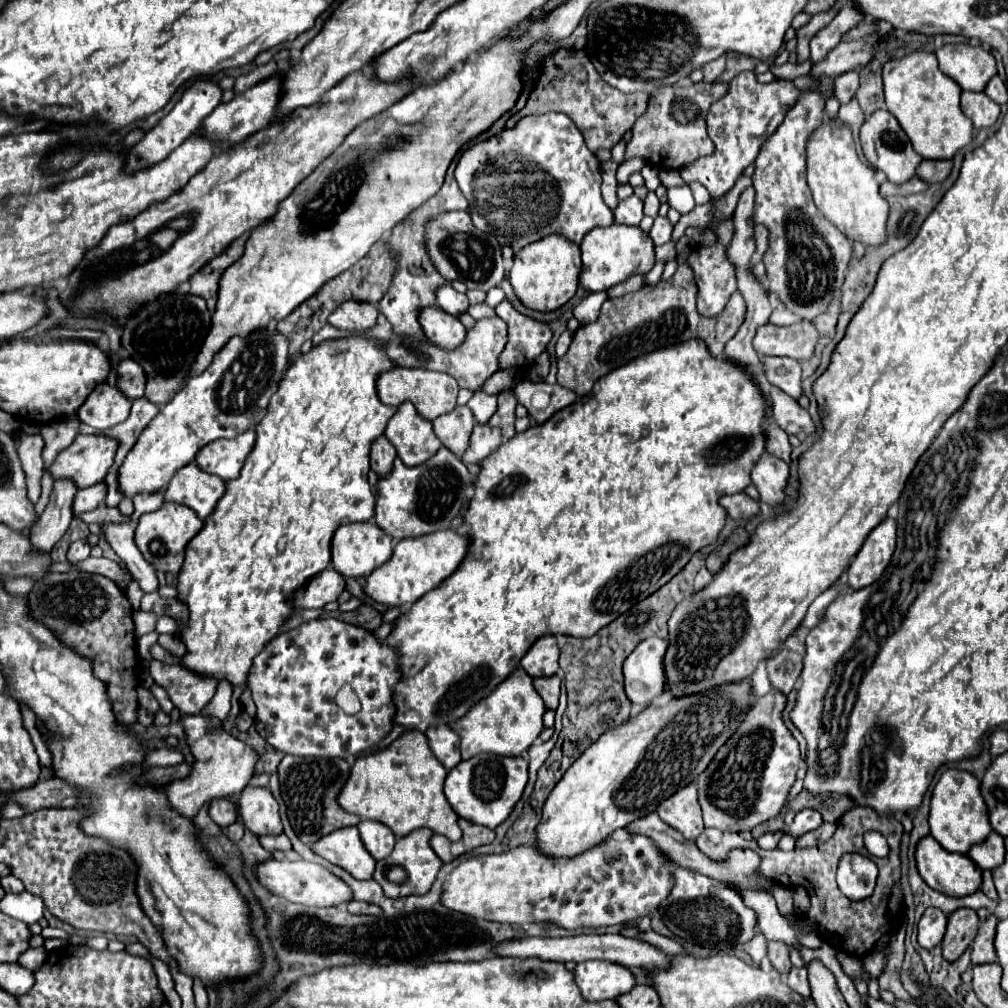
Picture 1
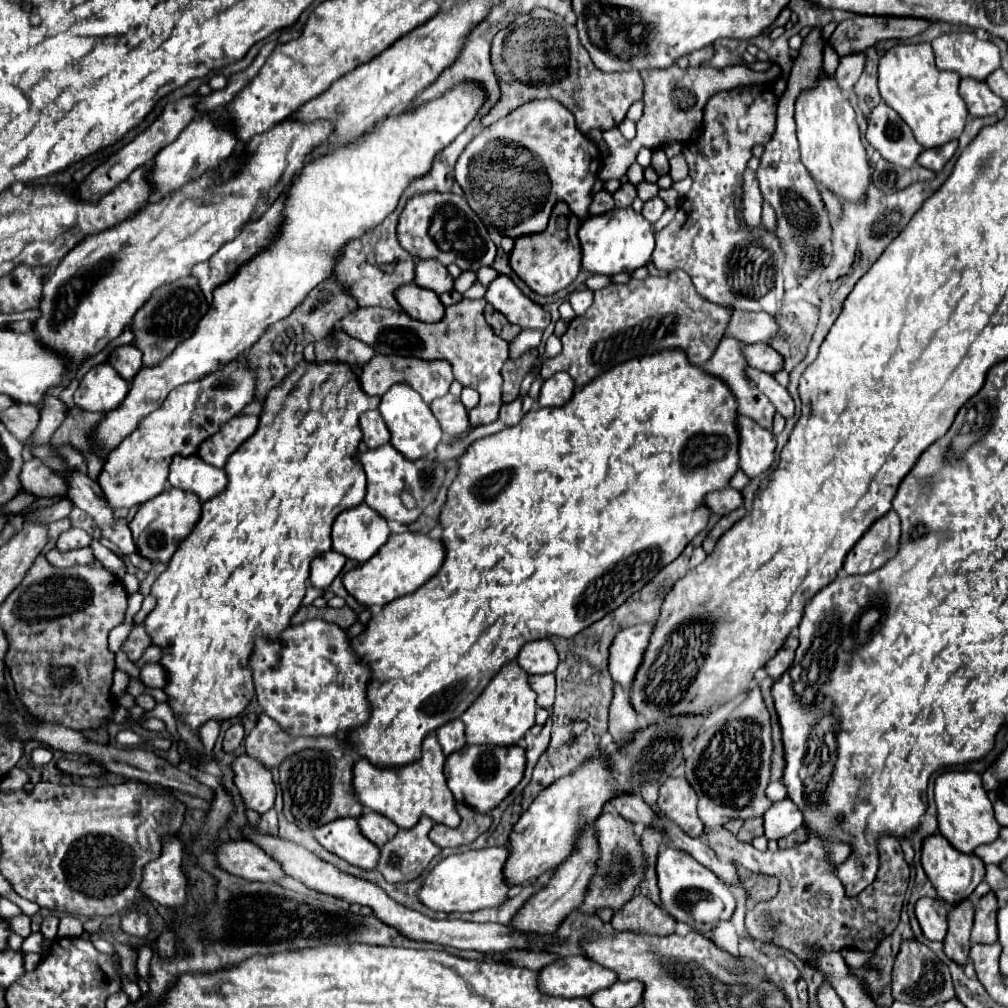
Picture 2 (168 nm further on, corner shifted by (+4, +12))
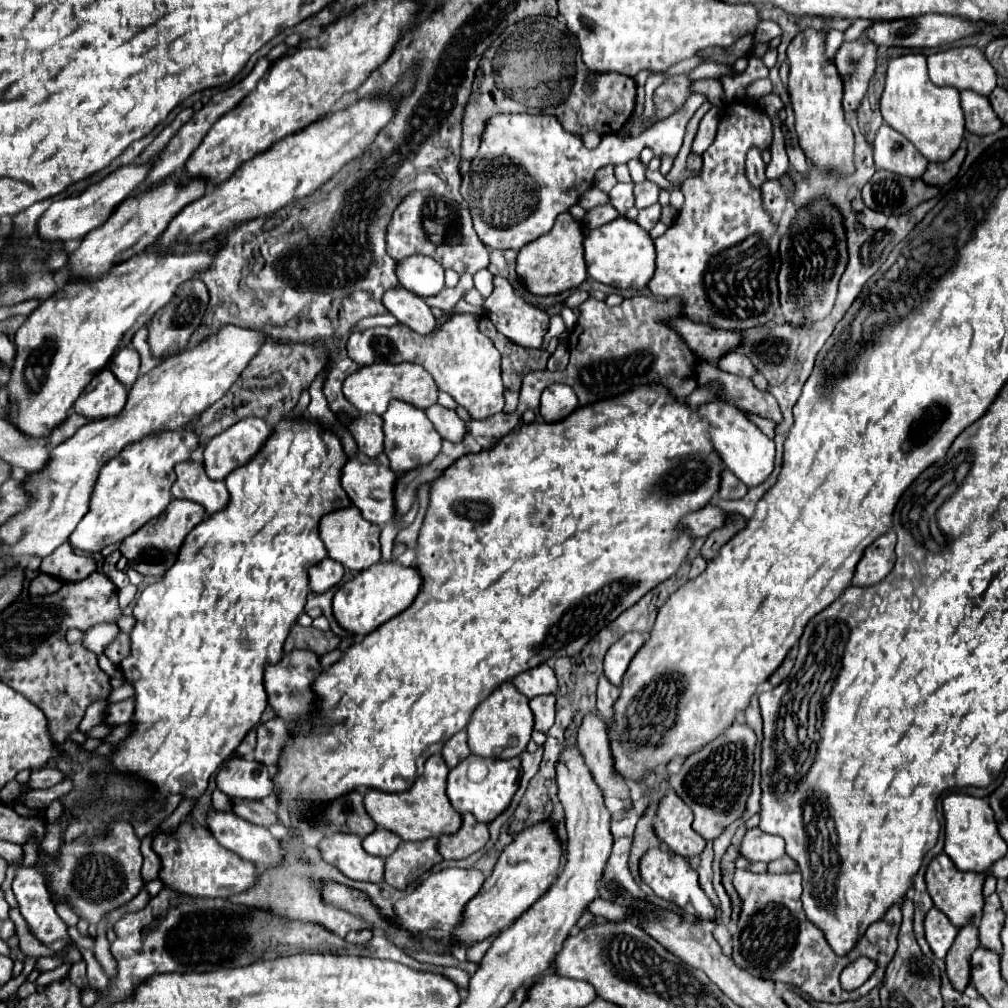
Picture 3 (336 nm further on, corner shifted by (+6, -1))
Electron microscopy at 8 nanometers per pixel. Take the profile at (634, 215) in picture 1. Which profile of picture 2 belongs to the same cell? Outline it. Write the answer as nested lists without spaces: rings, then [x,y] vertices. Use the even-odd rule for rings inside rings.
[[[622,183],[622,187],[614,193],[616,207],[630,207],[636,199],[636,187],[632,183]]]

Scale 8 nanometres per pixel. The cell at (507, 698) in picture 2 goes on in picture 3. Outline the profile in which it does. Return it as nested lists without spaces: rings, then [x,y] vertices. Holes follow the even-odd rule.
[[[512,682],[500,684],[486,702],[474,710],[472,720],[468,722],[468,746],[474,756],[482,758],[514,758],[526,750],[526,744],[530,742],[530,734],[534,730],[532,724],[532,710],[528,706],[528,698],[520,694]]]

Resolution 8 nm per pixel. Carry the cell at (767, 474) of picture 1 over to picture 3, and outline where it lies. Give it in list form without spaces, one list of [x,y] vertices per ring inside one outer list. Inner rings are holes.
[[[704,404],[700,406],[700,416],[708,420],[710,426],[710,440],[718,454],[722,456],[726,468],[730,468],[748,488],[754,488],[762,484],[774,470],[774,442],[762,434],[754,422],[746,418],[738,408],[726,406],[726,404]]]

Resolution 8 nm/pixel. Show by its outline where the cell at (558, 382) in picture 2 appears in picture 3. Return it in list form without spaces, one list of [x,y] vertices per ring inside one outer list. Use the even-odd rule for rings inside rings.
[[[552,384],[542,394],[540,414],[546,422],[558,422],[558,420],[566,418],[576,406],[578,406],[578,398],[576,398],[574,390],[570,390],[570,386]]]

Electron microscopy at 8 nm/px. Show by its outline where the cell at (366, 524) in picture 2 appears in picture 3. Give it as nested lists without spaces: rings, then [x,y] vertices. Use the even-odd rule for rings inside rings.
[[[348,506],[342,510],[328,512],[320,520],[320,540],[324,542],[328,556],[340,562],[344,568],[352,572],[362,572],[372,564],[380,562],[380,528],[372,522],[366,522],[356,506]]]

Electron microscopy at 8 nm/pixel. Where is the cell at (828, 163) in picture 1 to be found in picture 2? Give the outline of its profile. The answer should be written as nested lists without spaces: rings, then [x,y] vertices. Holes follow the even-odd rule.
[[[822,77],[814,89],[804,91],[798,97],[796,127],[802,163],[810,175],[840,199],[862,201],[870,185],[870,165],[866,161],[866,149],[860,141],[854,109],[842,95],[834,77]]]

